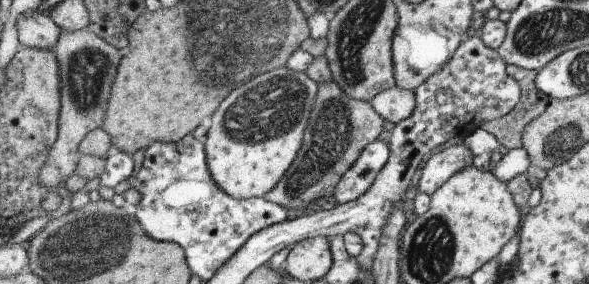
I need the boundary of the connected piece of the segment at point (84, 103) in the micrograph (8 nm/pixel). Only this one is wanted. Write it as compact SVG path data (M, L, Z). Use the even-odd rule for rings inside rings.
M89 28L82 31L61 31L60 39L56 43L56 57L60 61L60 75L62 75L62 117L58 141L50 149L49 161L40 173L40 183L52 187L55 191L64 185L78 169L82 159L80 143L86 139L90 131L101 128L104 117L108 113L112 87L116 81L118 67L122 61L119 49L100 39Z

